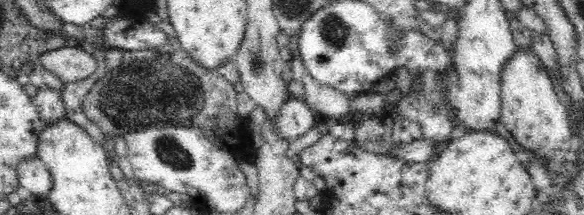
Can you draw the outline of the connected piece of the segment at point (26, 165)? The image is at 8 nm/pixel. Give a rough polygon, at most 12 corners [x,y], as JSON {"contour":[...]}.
{"contour":[[37,156],[22,160],[19,186],[32,197],[52,190],[50,171]]}

